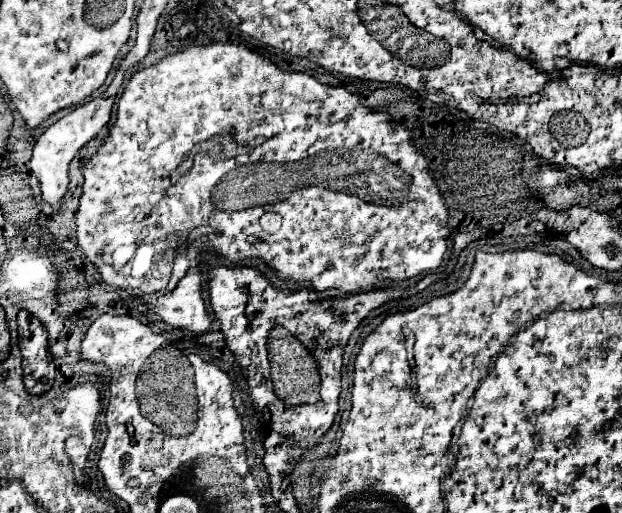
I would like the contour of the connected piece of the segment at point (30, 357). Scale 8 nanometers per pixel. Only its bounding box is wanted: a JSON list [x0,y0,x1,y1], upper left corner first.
[18,311,54,395]

